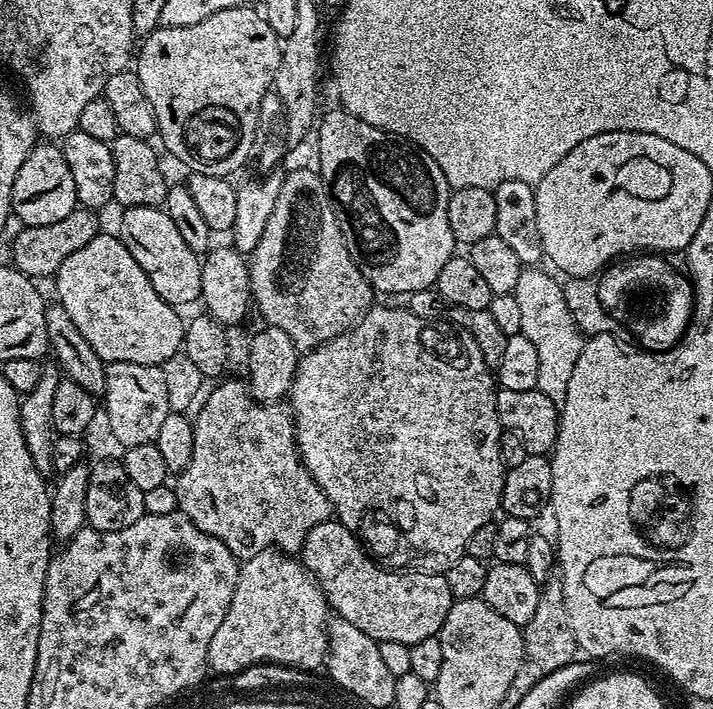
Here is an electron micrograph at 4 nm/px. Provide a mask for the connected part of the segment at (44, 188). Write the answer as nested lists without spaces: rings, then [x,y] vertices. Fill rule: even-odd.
[[[37,143],[26,162],[22,162],[18,178],[14,178],[12,210],[26,226],[50,226],[50,222],[59,222],[78,206],[74,174],[70,174],[70,166],[66,166],[64,149],[57,145],[55,148],[52,144],[55,143]]]

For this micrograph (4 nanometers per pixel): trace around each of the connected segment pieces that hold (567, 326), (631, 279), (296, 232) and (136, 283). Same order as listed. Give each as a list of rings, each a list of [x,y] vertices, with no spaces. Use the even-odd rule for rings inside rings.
[[[540,268],[521,269],[513,295],[521,308],[521,335],[529,338],[538,350],[536,388],[558,406],[564,403],[571,372],[581,354],[585,337],[566,307],[563,285]]]
[[[636,254],[623,262],[605,267],[602,275],[596,280],[598,299],[602,306],[609,310],[616,310],[623,302],[624,296],[638,291],[639,288],[649,288],[660,295],[660,300],[664,303],[664,313],[661,316],[648,316],[645,320],[636,320],[632,324],[632,332],[637,340],[635,343],[646,352],[669,352],[675,344],[680,343],[684,332],[692,323],[694,293],[691,279],[681,269],[680,273],[668,260],[671,259],[660,254]],[[624,262],[625,264],[620,264]]]
[[[296,168],[292,173],[289,171],[285,175],[282,182],[282,191],[278,194],[278,202],[274,202],[274,211],[266,222],[266,230],[262,230],[262,238],[258,238],[258,246],[254,246],[254,250],[250,253],[248,273],[250,274],[252,303],[255,309],[259,309],[261,314],[264,315],[263,323],[269,328],[286,330],[286,334],[290,334],[290,338],[296,343],[297,349],[300,350],[317,348],[319,344],[325,344],[326,341],[333,340],[336,336],[341,336],[342,333],[356,325],[357,320],[368,311],[373,303],[372,296],[374,297],[374,289],[368,283],[368,279],[362,274],[362,270],[358,270],[358,266],[346,246],[346,238],[342,238],[342,230],[340,229],[340,223],[336,221],[336,207],[332,205],[332,194],[329,185],[324,177],[320,175],[319,171],[313,169],[311,172],[308,168]]]
[[[101,234],[94,237],[82,250],[70,254],[66,262],[56,271],[54,277],[56,283],[55,299],[62,306],[66,306],[66,314],[70,314],[70,319],[74,321],[74,326],[78,326],[78,331],[86,337],[86,342],[94,346],[94,354],[104,361],[114,362],[142,362],[143,364],[167,365],[167,360],[175,352],[181,351],[184,342],[185,321],[180,321],[181,313],[167,304],[150,286],[150,278],[134,262],[134,254],[126,250],[126,246],[120,241],[119,235]]]

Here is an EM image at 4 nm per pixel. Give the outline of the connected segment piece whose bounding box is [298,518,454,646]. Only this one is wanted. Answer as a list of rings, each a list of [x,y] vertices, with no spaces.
[[[335,518],[318,522],[318,526],[306,534],[306,542],[299,550],[298,559],[324,592],[329,609],[339,619],[350,622],[350,626],[358,626],[362,634],[377,642],[402,642],[411,646],[422,642],[422,638],[437,635],[454,603],[450,586],[446,586],[443,575],[432,570],[393,570],[377,562],[355,534],[346,530],[346,526]]]

